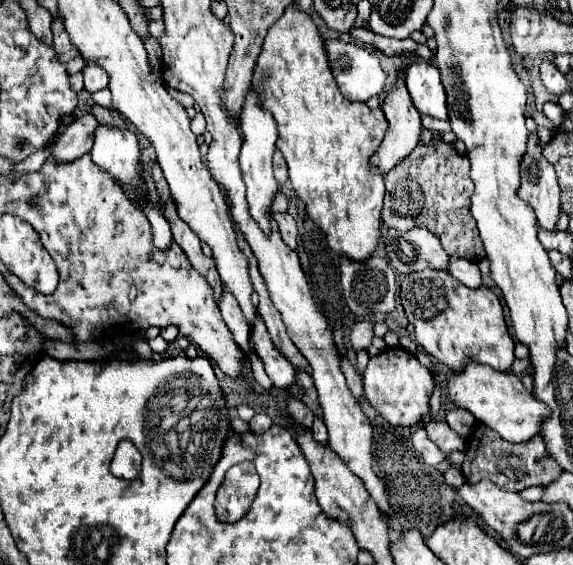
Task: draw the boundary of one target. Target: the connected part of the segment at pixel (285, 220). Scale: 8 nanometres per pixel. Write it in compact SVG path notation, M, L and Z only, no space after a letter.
M277 212L277 214L273 214L273 218L275 218L277 224L279 224L283 242L285 242L289 248L295 250L295 248L297 248L297 226L295 226L293 216L287 214L287 212Z

